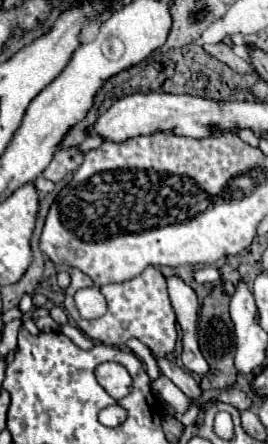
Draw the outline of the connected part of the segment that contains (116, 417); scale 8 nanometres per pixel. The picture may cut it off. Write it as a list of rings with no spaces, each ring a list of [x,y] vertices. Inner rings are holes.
[[[118,404],[102,409],[98,415],[99,421],[107,427],[117,427],[126,421],[126,411]]]

